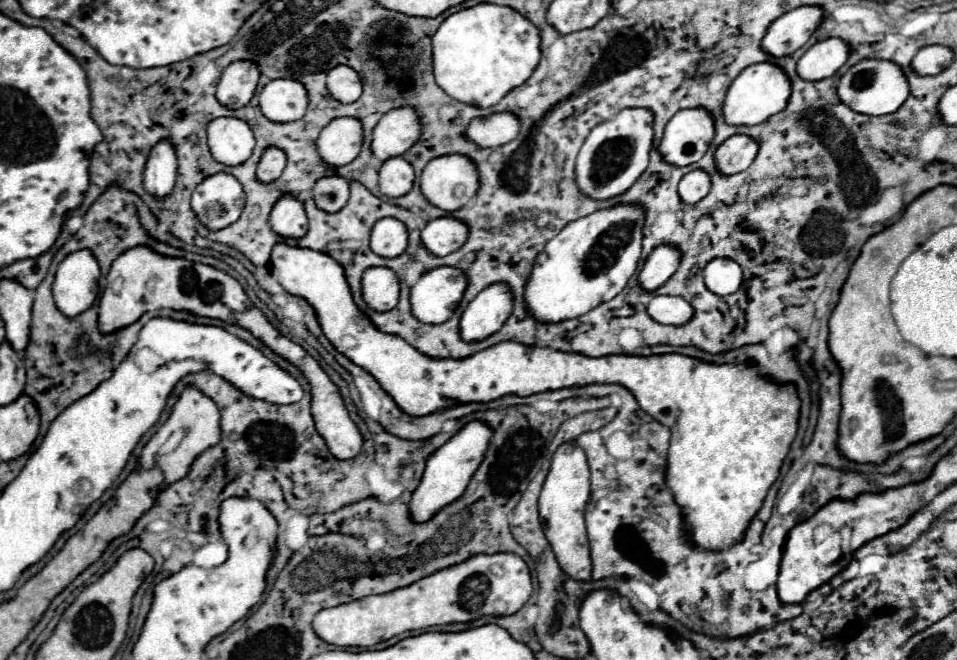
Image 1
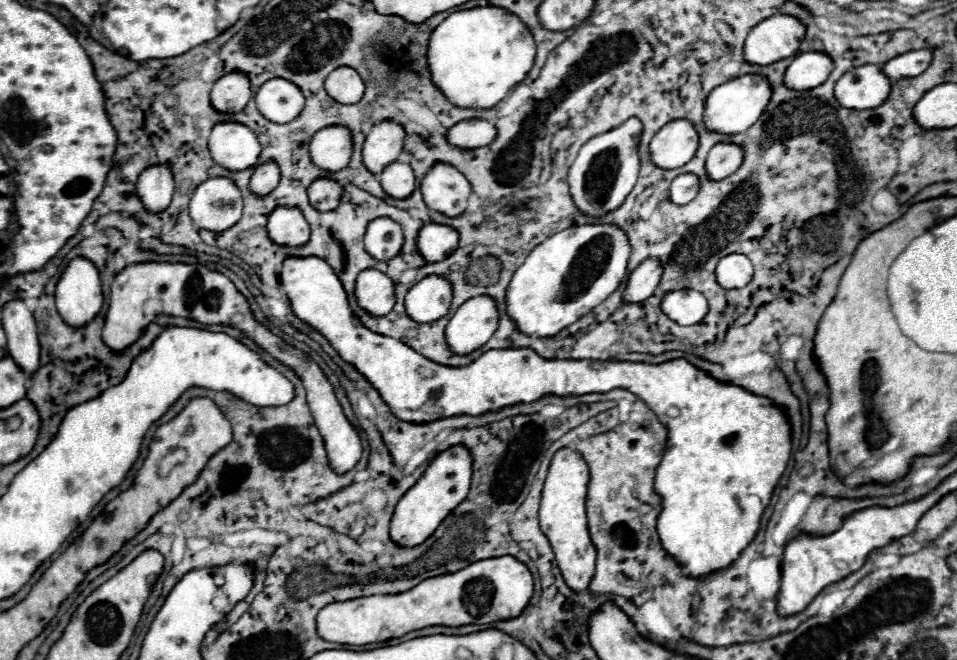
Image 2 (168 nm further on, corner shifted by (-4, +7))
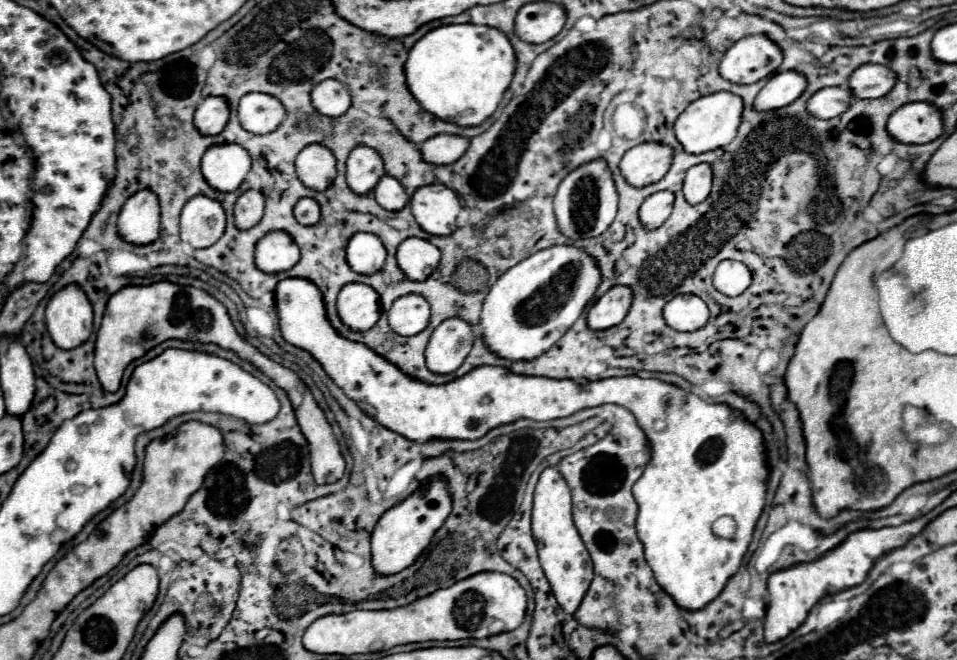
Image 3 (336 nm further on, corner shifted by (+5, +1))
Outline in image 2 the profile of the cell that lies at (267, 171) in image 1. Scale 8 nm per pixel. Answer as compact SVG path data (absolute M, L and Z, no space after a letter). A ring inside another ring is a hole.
M267 162L255 168L251 182L249 182L249 190L255 196L267 196L269 192L273 192L273 188L277 188L279 184L279 166L275 162Z

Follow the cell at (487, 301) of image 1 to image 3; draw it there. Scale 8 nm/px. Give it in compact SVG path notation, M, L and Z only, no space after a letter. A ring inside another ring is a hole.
M462 318L444 320L430 336L426 348L426 366L432 372L454 372L470 354L474 344L474 326Z

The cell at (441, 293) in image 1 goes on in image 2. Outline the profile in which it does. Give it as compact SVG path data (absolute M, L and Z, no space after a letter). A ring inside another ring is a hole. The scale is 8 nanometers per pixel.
M427 276L417 282L405 296L405 312L411 320L427 324L449 312L451 284L441 276Z

